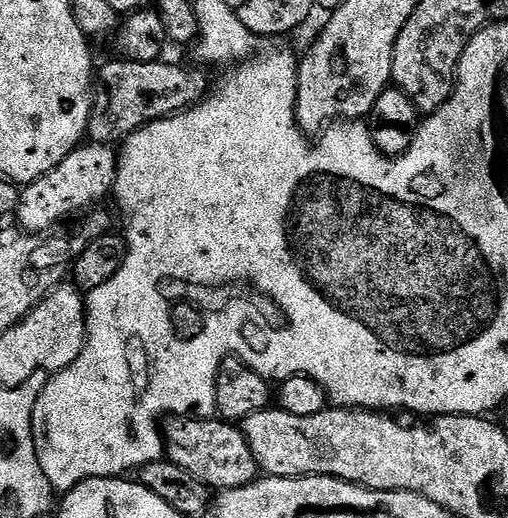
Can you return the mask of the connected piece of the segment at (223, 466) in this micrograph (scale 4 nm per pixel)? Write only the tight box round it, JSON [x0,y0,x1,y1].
[161,415,260,491]

